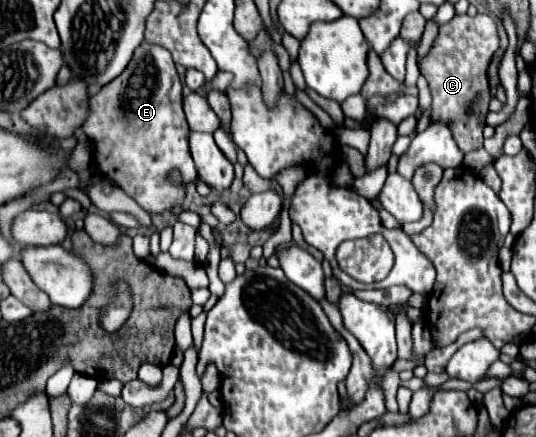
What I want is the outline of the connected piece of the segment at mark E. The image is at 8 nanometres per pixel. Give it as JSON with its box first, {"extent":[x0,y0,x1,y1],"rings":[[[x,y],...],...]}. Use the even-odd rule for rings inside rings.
{"extent":[83,42,197,214],"rings":[[[143,42],[135,50],[123,74],[117,76],[99,94],[91,98],[91,112],[89,112],[87,122],[83,124],[83,132],[95,144],[95,160],[101,172],[113,178],[147,212],[159,214],[167,208],[179,206],[185,196],[185,184],[197,178],[197,170],[189,154],[189,126],[187,126],[183,104],[181,104],[181,80],[175,70],[171,52],[167,52],[167,48]],[[171,168],[181,170],[183,174],[181,184],[171,184],[169,180],[165,180]]]}

